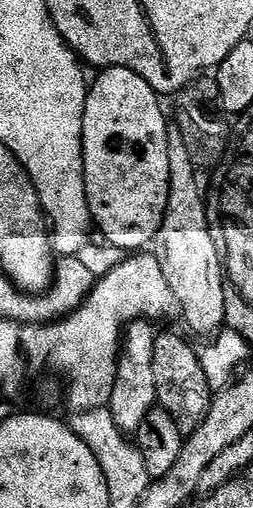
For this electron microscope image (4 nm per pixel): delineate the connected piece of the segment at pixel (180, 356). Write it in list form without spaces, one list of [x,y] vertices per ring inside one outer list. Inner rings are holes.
[[[173,335],[161,336],[151,352],[156,400],[163,410],[171,414],[183,435],[191,435],[203,422],[209,406],[209,388],[201,378],[198,354]]]

